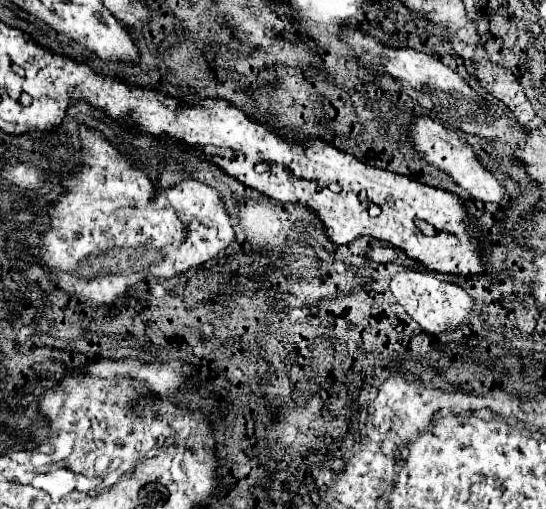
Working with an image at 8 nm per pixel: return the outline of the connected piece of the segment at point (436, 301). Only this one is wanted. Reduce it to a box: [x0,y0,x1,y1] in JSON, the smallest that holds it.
[391,270,473,332]

